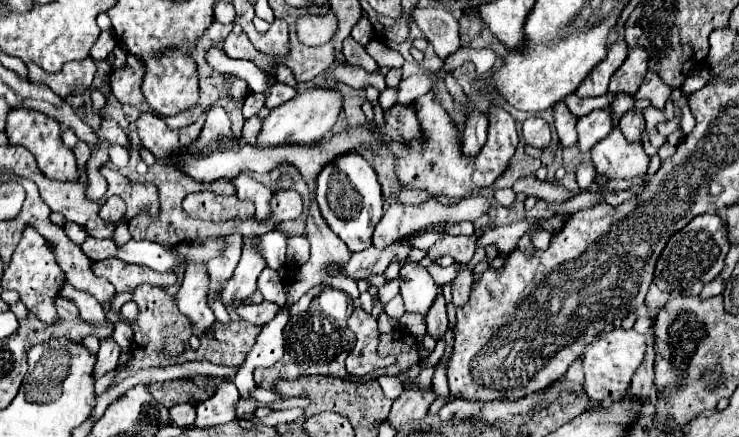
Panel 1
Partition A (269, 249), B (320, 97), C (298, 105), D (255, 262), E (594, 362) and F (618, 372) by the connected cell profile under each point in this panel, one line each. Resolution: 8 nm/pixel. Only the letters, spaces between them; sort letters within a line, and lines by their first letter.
A
B C
D
E F

